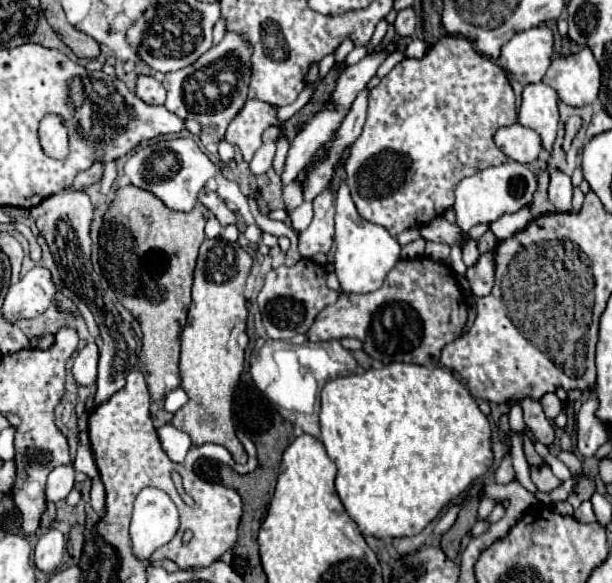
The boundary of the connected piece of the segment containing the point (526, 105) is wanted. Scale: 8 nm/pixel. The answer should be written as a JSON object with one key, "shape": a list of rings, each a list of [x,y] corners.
{"shape":[[[533,83],[523,89],[523,101],[519,107],[519,123],[537,131],[543,139],[543,147],[551,151],[559,113],[557,113],[557,91],[545,83]]]}

